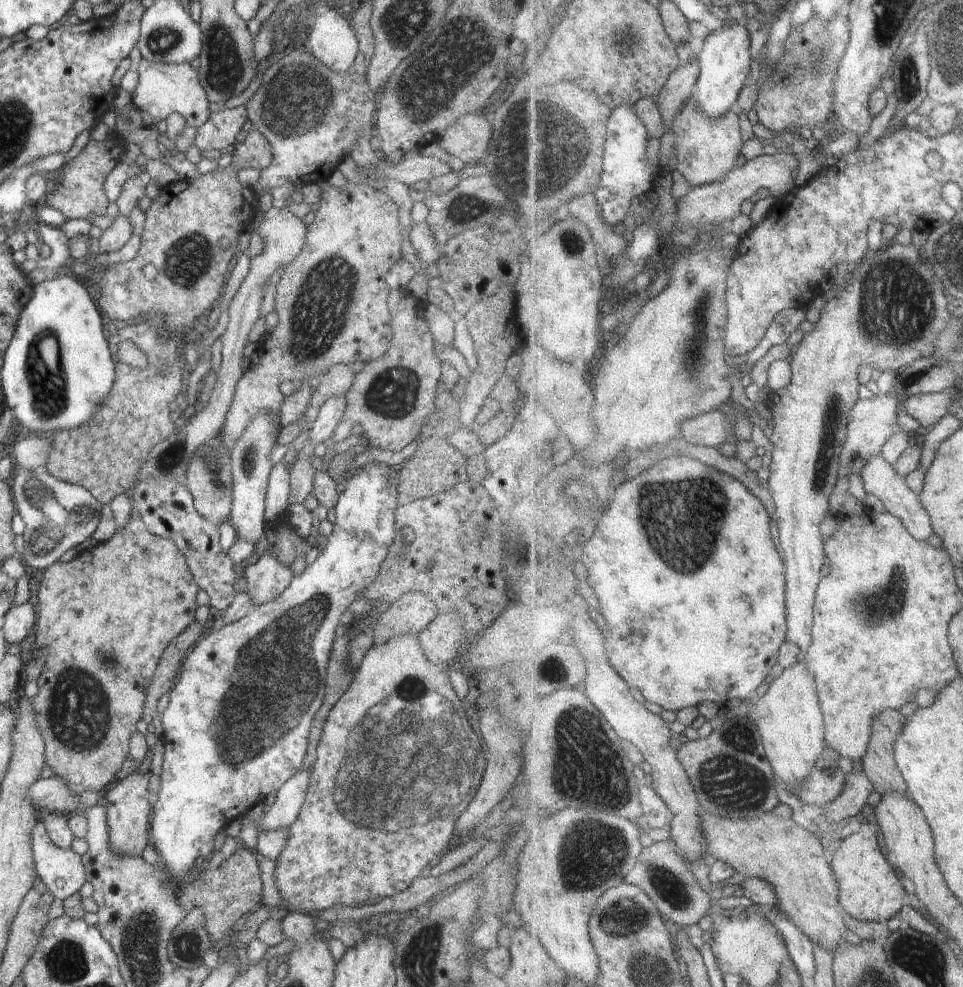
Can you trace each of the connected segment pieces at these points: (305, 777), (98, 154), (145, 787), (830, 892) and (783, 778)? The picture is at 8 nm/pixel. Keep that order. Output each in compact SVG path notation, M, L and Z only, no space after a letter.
M310 766L308 770L300 769L279 788L274 803L270 805L270 810L264 813L262 818L256 820L259 832L280 830L280 828L287 828L294 824L304 804L312 767Z
M110 128L109 135L104 141L91 138L78 156L64 164L62 180L55 184L53 193L43 199L41 204L61 212L64 222L84 218L93 225L95 216L102 217L106 214L109 201L104 192L104 182L121 161L121 154L124 152L121 140L114 135L114 131L115 129Z
M147 768L128 775L119 780L104 796L102 803L106 808L106 824L108 824L108 842L114 856L142 856L144 848L152 843L151 840L151 807L149 802L149 786L151 772Z
M706 812L704 834L710 844L708 856L713 861L728 862L746 877L762 877L772 882L780 900L778 907L794 921L794 924L798 925L798 928L802 929L802 932L806 932L815 944L820 944L826 950L836 953L844 942L849 942L848 932L851 930L846 926L846 910L841 903L840 883L834 874L832 863L826 860L827 848L816 834L795 822L792 817L778 816L772 812L768 816L748 818L748 820L728 820Z
M798 664L786 670L778 680L773 679L766 694L750 700L750 706L749 714L762 733L778 782L786 784L787 790L796 795L826 750L826 722L818 700L816 678L808 672L806 664Z

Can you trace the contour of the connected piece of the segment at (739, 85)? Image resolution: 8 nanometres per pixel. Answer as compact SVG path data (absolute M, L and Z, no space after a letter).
M730 20L725 21L720 29L712 31L704 40L703 50L698 56L702 64L702 74L693 102L697 101L700 104L698 108L714 120L736 109L738 96L748 82L748 75L758 67L752 57L751 35L746 28L745 20Z

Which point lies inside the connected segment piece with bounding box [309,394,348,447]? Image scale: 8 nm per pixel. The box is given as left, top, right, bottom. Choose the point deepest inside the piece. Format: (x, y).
(332, 411)

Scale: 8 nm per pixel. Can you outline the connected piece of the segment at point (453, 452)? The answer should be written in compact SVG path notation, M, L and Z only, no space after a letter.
M420 434L420 438L424 440L418 450L397 468L396 478L398 490L398 505L407 505L416 502L416 500L424 500L430 498L434 494L442 492L447 488L452 488L456 484L464 484L468 482L469 476L466 472L467 457L455 449L450 444L444 442L442 438L434 440L432 436Z

